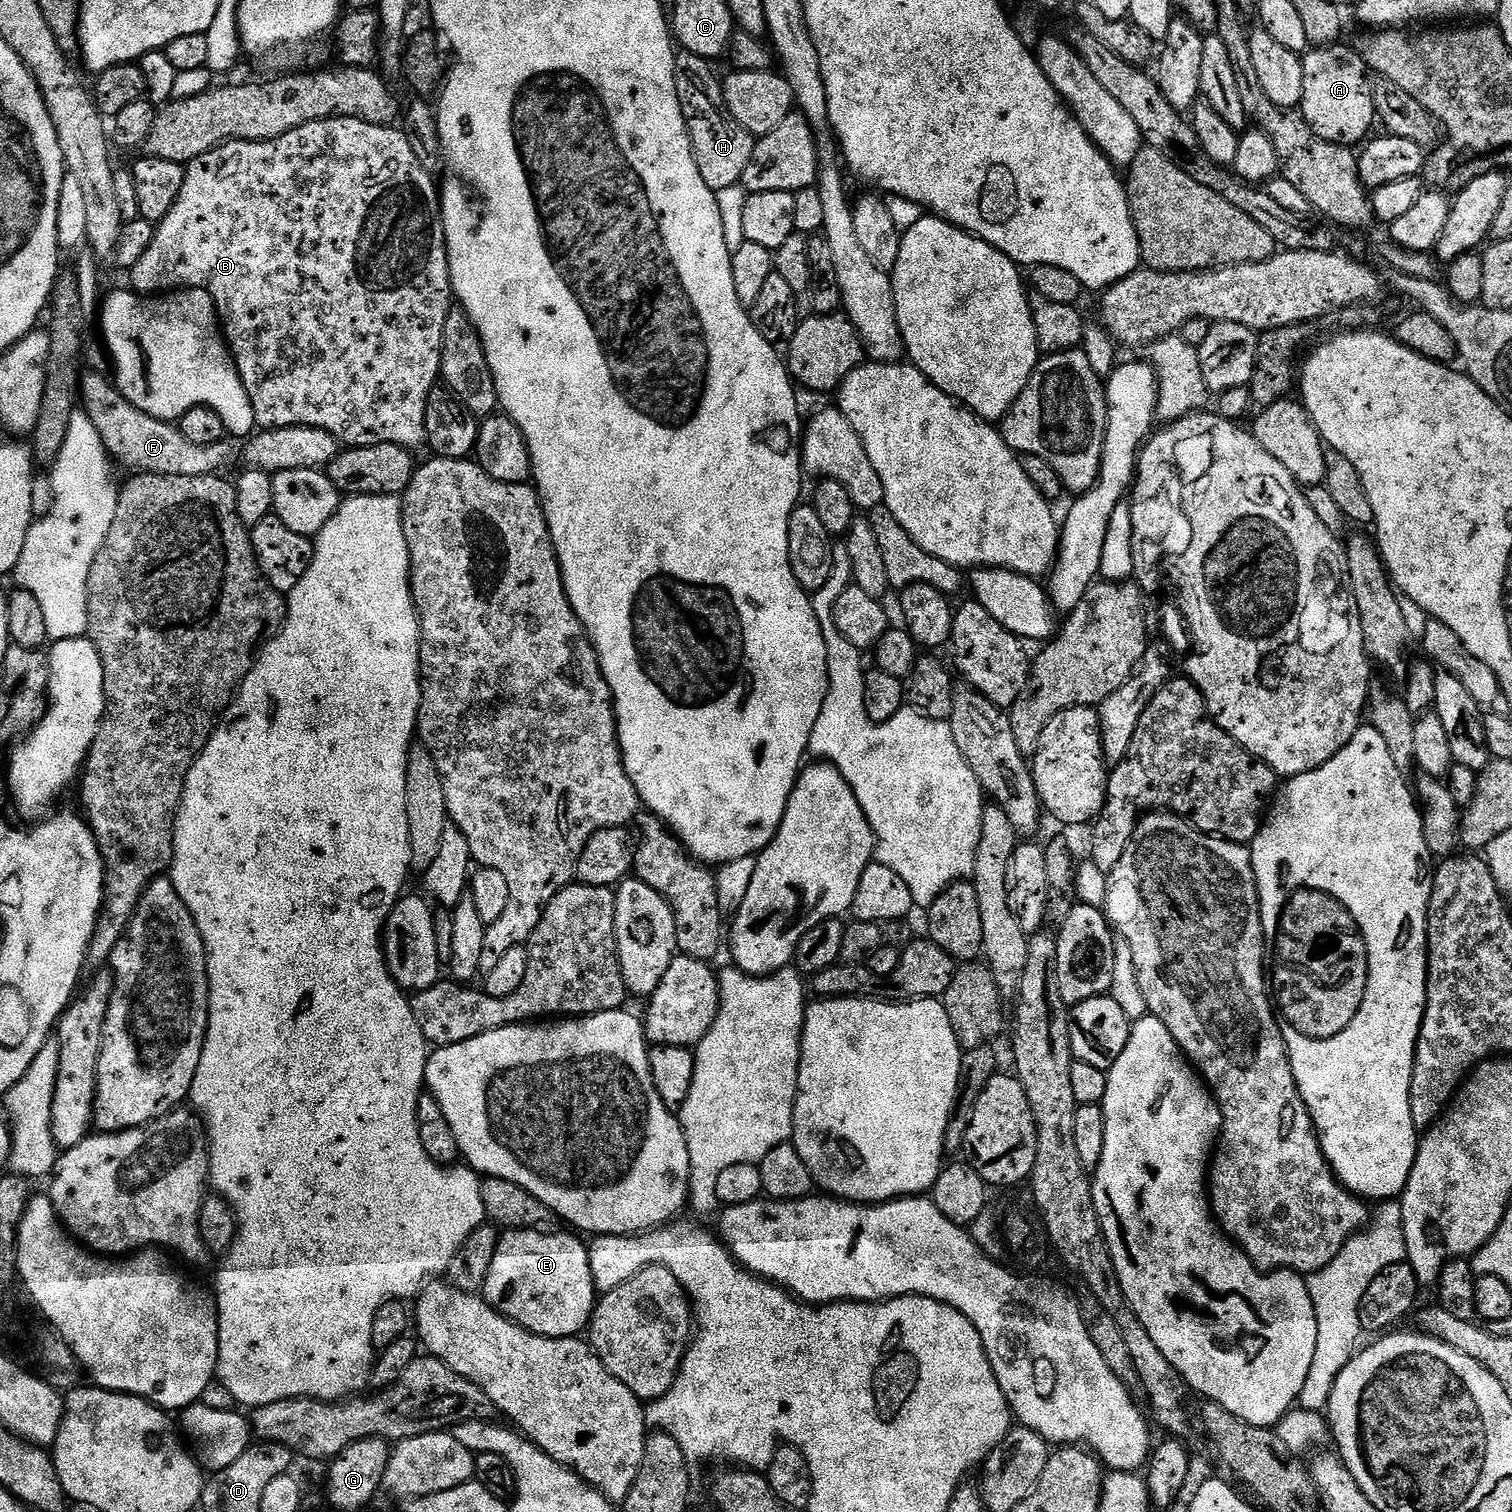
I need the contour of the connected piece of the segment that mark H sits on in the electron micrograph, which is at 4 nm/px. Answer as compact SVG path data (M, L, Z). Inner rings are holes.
M680 50L676 52L676 65L674 66L674 86L678 94L678 102L682 106L682 118L686 122L686 130L690 134L690 146L694 154L694 162L698 162L698 174L702 174L702 182L710 186L717 193L726 190L726 186L741 183L744 171L750 162L750 154L754 154L757 137L751 136L742 125L728 113L724 105L724 89L721 81L716 80L712 73L713 65L709 61Z

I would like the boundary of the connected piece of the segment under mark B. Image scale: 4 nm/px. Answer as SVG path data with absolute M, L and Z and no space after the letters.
M330 118L318 122L306 122L306 126L298 126L298 130L290 130L273 140L229 140L227 144L219 144L214 150L194 158L184 169L182 188L178 190L178 198L174 206L170 206L170 214L155 225L152 239L138 258L136 265L130 269L131 287L141 294L167 294L182 288L201 288L214 298L216 314L220 317L220 327L223 331L228 351L232 353L232 363L240 376L242 386L246 386L246 394L250 398L250 406L254 406L254 418L261 429L281 428L282 426L314 426L318 430L326 430L341 445L350 448L362 446L378 446L393 444L399 448L417 450L424 448L424 423L426 422L426 398L430 398L433 388L437 387L440 375L440 359L442 358L442 330L446 330L446 314L454 306L452 279L448 269L448 251L442 242L442 225L438 219L438 188L432 181L433 177L424 169L424 163L410 150L410 142L399 127L387 124L371 124L358 118Z

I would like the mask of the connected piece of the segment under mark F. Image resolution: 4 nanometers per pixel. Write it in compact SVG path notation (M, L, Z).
M87 372L78 380L78 404L89 416L94 429L101 436L107 455L116 464L118 462L128 468L136 468L132 470L140 474L198 478L219 473L220 467L231 458L232 448L228 442L197 446L180 433L175 423L142 414L142 410L133 406L109 377L107 380L96 372Z

